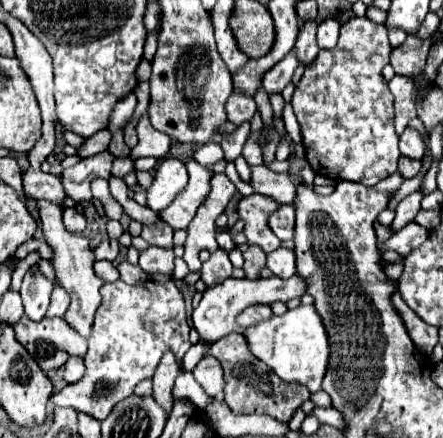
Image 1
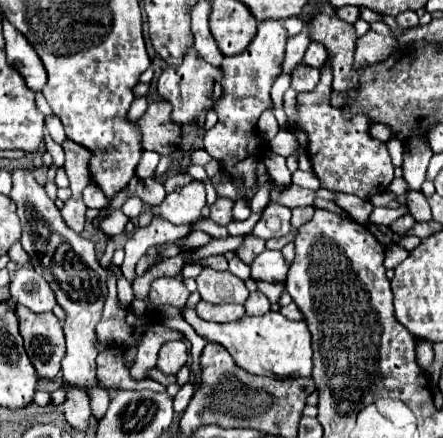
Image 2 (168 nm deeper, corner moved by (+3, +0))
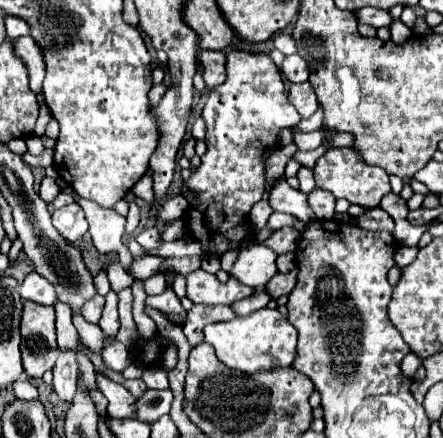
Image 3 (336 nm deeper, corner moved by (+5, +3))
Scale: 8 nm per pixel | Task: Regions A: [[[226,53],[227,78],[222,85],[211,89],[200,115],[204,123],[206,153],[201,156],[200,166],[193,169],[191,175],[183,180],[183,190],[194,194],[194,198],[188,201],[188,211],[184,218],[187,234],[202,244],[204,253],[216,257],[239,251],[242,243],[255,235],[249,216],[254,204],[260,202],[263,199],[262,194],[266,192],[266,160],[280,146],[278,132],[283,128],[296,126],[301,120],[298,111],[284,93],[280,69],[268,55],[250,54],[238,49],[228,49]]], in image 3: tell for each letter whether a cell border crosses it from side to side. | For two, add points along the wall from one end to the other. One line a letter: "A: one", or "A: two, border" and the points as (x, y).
A: one

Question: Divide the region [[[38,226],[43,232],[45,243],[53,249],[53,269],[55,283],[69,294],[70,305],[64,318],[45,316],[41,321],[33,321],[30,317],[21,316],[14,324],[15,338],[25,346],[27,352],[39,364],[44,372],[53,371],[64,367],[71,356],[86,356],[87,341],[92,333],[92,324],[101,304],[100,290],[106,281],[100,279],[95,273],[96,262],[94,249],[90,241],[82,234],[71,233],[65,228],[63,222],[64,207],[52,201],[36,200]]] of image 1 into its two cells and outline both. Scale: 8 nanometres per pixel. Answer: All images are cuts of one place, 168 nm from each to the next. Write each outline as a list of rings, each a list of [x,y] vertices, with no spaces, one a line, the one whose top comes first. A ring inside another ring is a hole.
[[[36,200],[38,226],[43,232],[45,243],[53,249],[53,269],[55,271],[55,283],[69,294],[70,305],[65,313],[64,319],[72,330],[86,340],[89,340],[92,333],[92,324],[101,304],[100,290],[106,281],[100,279],[95,273],[94,263],[96,262],[94,249],[91,248],[90,241],[82,234],[71,233],[65,228],[63,222],[64,207],[62,204],[52,201]]]
[[[21,316],[13,326],[15,338],[25,346],[27,352],[39,364],[44,372],[64,367],[71,356],[86,356],[87,341],[79,333],[72,330],[64,318],[45,316],[41,321],[33,321],[30,317]]]

